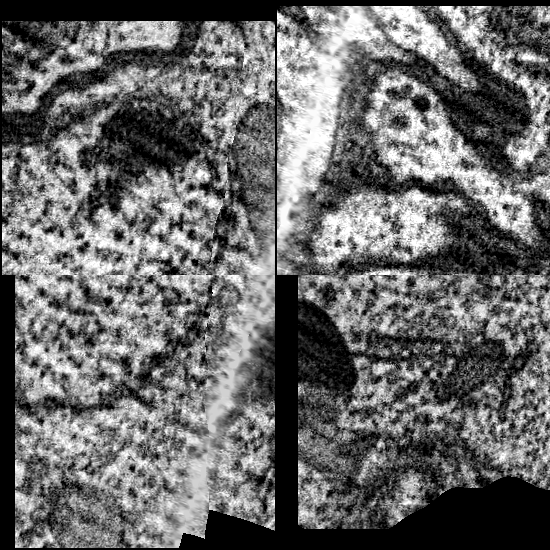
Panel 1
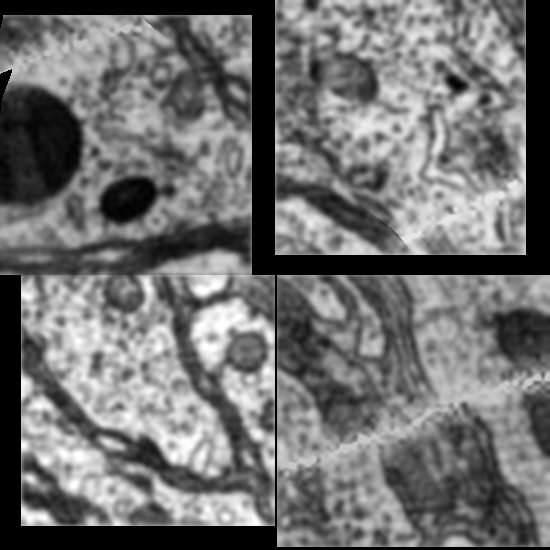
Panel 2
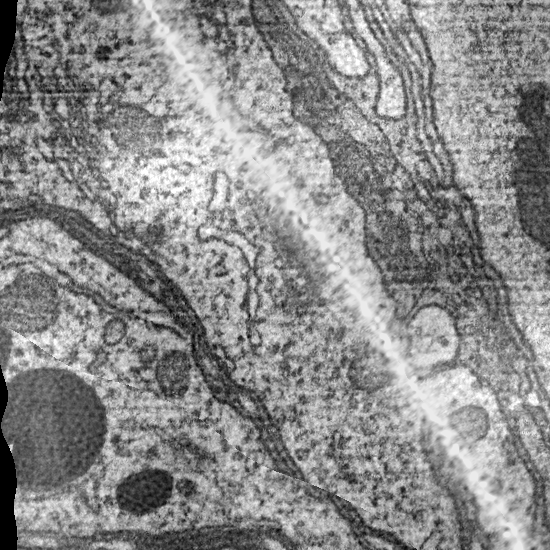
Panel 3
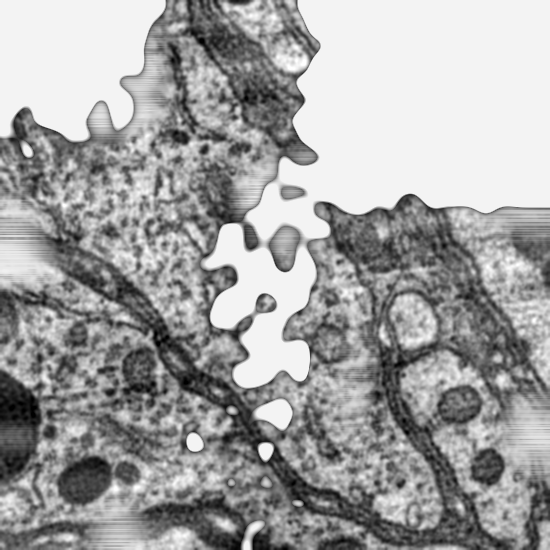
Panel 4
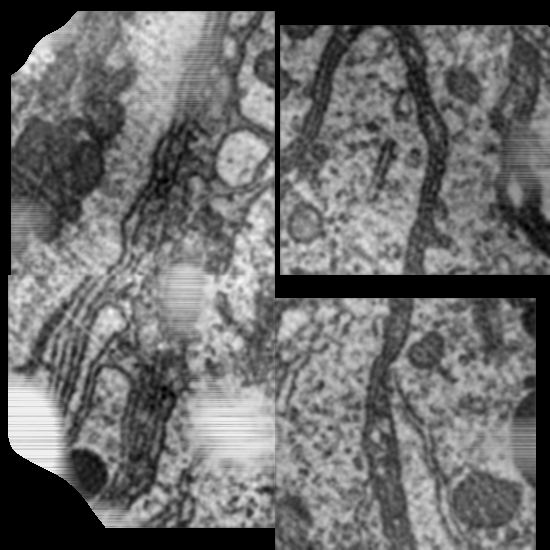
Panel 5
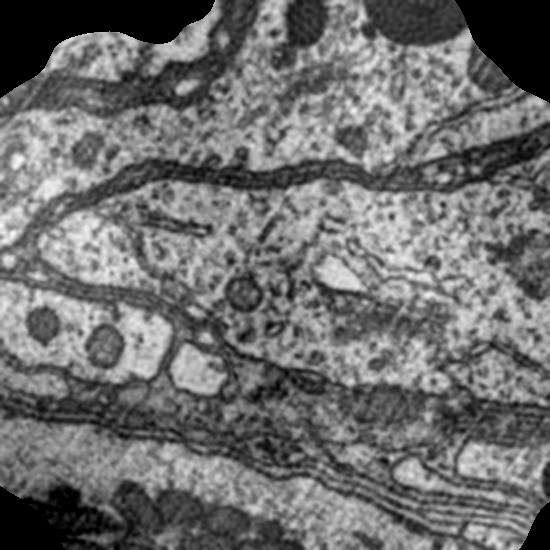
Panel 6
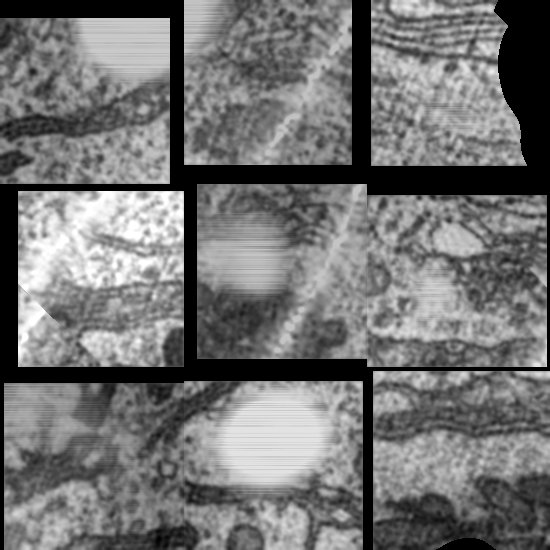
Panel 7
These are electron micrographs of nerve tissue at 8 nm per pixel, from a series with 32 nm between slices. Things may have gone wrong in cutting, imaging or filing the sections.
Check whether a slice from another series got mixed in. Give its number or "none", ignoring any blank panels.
1

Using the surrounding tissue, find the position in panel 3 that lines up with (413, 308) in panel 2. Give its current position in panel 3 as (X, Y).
(435, 72)

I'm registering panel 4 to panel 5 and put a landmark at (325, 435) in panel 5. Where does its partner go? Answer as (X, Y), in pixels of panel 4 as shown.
(138, 237)

